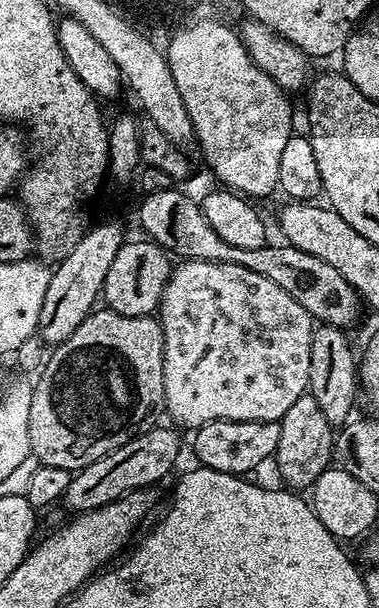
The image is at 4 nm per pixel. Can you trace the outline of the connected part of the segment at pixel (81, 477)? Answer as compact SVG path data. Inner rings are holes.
M174 427L169 428L150 429L147 433L139 432L120 448L113 449L106 457L75 472L71 476L64 505L74 509L70 511L75 514L87 513L113 501L119 501L127 493L137 493L147 487L154 487L150 485L156 484L157 481L164 480L173 471L174 464L178 461L179 430Z

